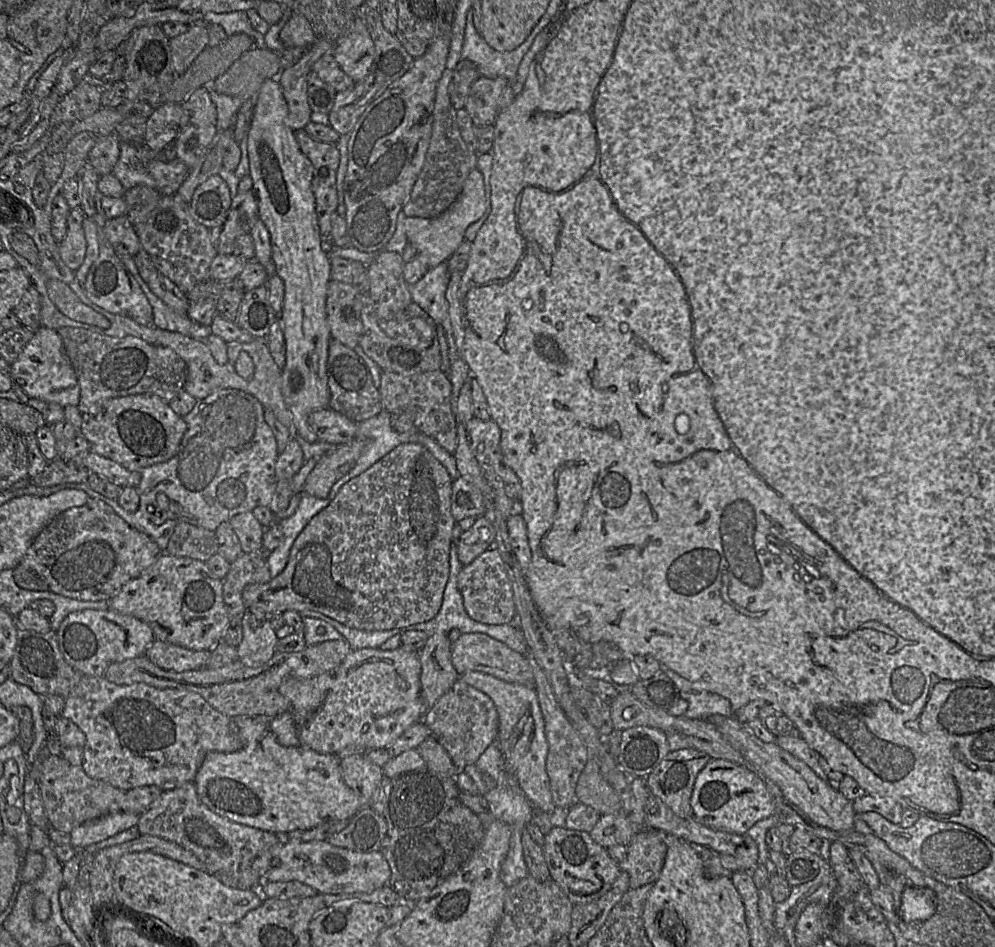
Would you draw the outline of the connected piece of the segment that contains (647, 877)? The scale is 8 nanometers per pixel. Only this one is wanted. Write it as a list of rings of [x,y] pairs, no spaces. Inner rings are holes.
[[[645,829],[632,838],[625,860],[617,863],[629,876],[629,890],[652,885],[659,879],[671,844],[667,834],[670,833]]]

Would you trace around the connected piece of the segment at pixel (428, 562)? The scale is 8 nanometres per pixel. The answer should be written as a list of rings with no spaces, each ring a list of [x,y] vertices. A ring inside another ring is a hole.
[[[404,443],[397,446],[359,476],[344,484],[330,504],[316,514],[295,539],[284,570],[267,583],[249,584],[242,593],[246,609],[257,608],[269,614],[282,614],[287,610],[319,612],[339,623],[359,630],[382,631],[403,628],[434,618],[441,609],[444,590],[450,574],[450,552],[459,534],[457,522],[451,512],[453,479],[447,469],[433,454],[419,443]]]

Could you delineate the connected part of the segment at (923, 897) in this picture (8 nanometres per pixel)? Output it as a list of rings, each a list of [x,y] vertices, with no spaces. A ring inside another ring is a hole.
[[[906,887],[901,895],[898,915],[902,923],[924,920],[931,917],[936,908],[932,890],[923,887]]]

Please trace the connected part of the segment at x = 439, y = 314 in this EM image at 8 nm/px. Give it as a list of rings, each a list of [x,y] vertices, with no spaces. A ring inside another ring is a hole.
[[[445,261],[429,269],[419,281],[409,285],[412,302],[417,304],[437,326],[441,348],[441,370],[447,375],[451,370],[452,360],[443,321],[445,318],[450,318],[449,302],[446,299],[450,278],[451,274]]]

